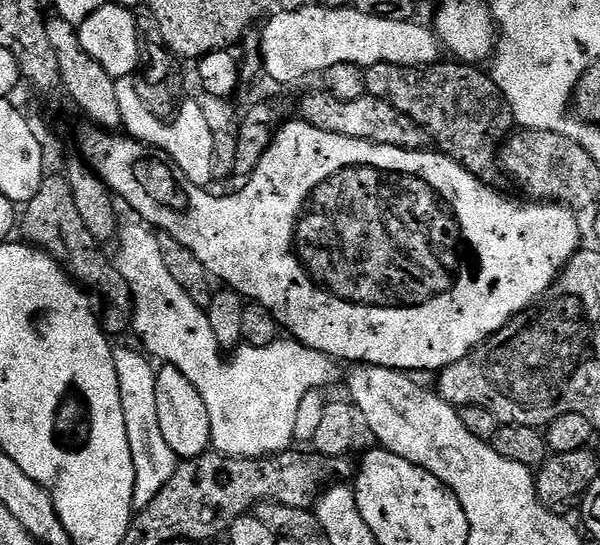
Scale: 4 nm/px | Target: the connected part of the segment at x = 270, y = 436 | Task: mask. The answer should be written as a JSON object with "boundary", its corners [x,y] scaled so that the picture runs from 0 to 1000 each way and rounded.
{"boundary":[[[202,413],[190,444],[190,486],[213,519],[213,536],[227,560],[223,613],[240,626],[238,640],[255,659],[268,657],[268,666],[293,672],[297,683],[303,683],[303,690],[310,690],[310,697],[330,712],[337,734],[343,734],[343,756],[350,756],[352,824],[363,833],[380,833],[385,840],[445,840],[450,833],[467,833],[482,824],[490,811],[490,761],[497,756],[497,741],[503,741],[503,727],[520,716],[538,717],[540,708],[550,706],[560,694],[562,666],[545,650],[518,642],[492,624],[463,624],[448,635],[407,631],[385,651],[387,664],[372,664],[360,651],[363,637],[357,609],[350,609],[350,587],[342,563],[332,561],[307,534],[305,521],[287,505],[273,475],[273,459],[267,453],[268,439],[245,413],[225,413]]]}

